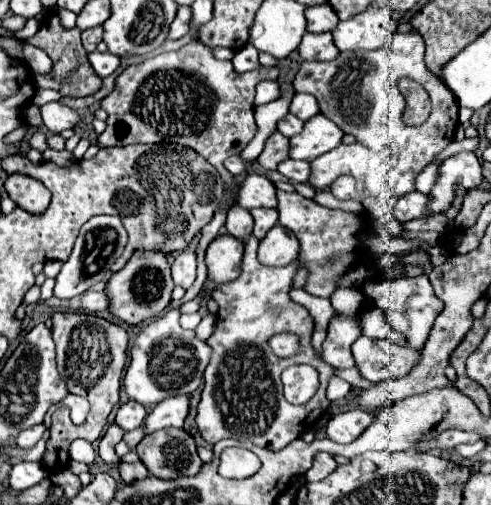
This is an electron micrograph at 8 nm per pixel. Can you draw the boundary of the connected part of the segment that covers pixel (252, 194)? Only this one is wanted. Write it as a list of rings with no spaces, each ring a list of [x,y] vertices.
[[[249,172],[237,190],[237,204],[251,208],[275,208],[275,186],[257,172]]]

